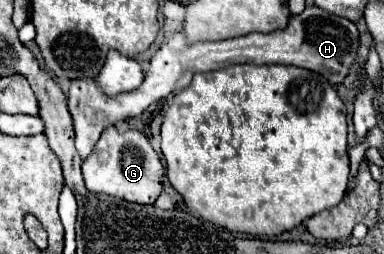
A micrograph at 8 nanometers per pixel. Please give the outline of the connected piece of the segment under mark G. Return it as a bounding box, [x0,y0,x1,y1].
[82,126,164,204]

